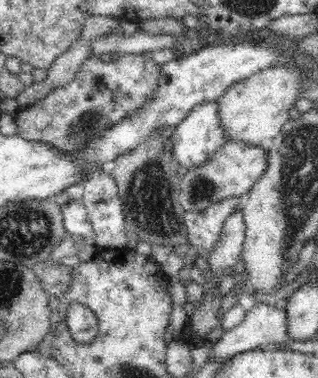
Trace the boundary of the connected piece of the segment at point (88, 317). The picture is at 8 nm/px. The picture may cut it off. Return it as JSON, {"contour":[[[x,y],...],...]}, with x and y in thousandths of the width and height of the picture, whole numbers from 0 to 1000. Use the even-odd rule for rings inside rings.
{"contour":[[[252,802],[217,807],[211,854],[230,897],[248,907],[286,907],[311,881],[308,844],[299,825]]]}

